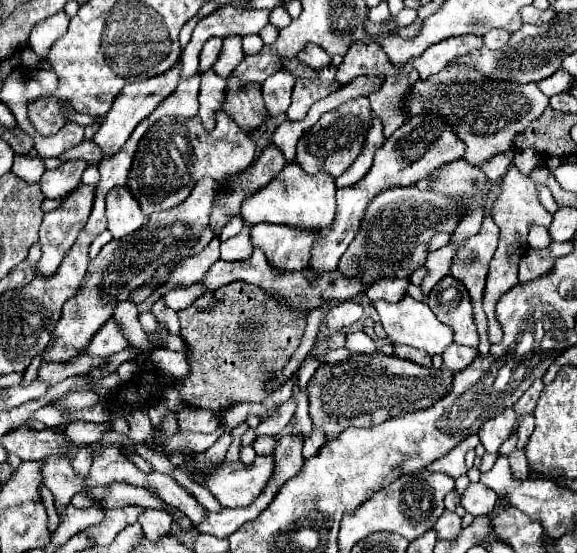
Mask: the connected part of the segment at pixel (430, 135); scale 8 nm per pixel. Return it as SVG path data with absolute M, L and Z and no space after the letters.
M416 116L416 118L410 118L410 120L408 120L404 126L400 126L390 138L386 138L384 146L382 146L382 148L378 150L378 154L374 156L372 168L368 170L368 174L366 174L360 182L356 182L354 186L338 188L338 190L336 190L336 204L338 204L338 208L336 208L336 218L334 218L330 230L326 230L326 232L322 234L322 238L318 238L318 242L312 246L310 266L312 266L314 270L318 270L318 272L322 272L322 270L334 270L334 268L338 266L338 260L342 258L342 254L346 252L348 244L354 240L354 236L356 236L358 230L360 230L360 222L362 222L362 218L364 218L366 206L370 204L370 198L376 198L382 190L388 190L390 186L414 186L414 184L418 184L422 178L430 176L436 168L440 168L440 166L444 166L444 164L448 164L448 162L452 162L452 160L462 158L464 150L466 150L466 146L456 138L456 134L454 134L450 128L446 128L446 124L444 124L442 120L438 120L438 118L434 118L434 116Z

